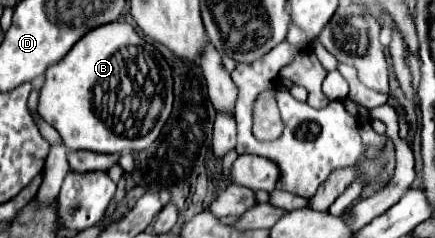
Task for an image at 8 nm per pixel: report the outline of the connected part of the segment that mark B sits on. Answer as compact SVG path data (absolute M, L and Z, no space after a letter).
M126 21L100 25L92 29L88 37L82 37L62 61L46 71L46 81L38 99L38 113L60 133L64 145L72 151L86 149L96 153L138 153L156 141L170 111L172 69L158 49L146 43Z

